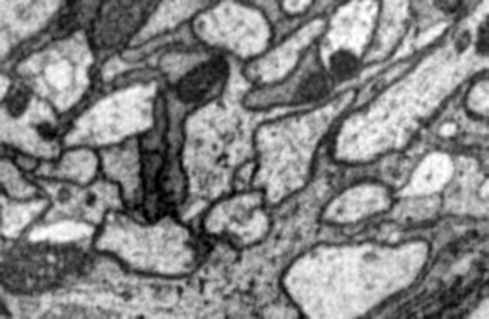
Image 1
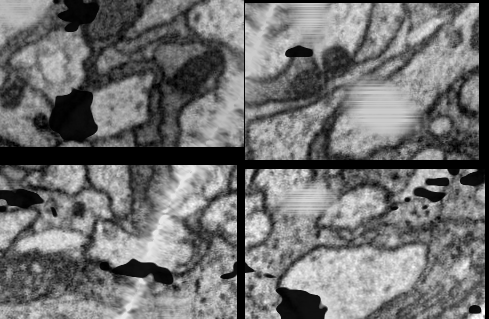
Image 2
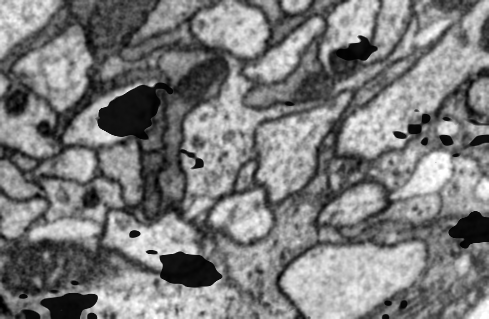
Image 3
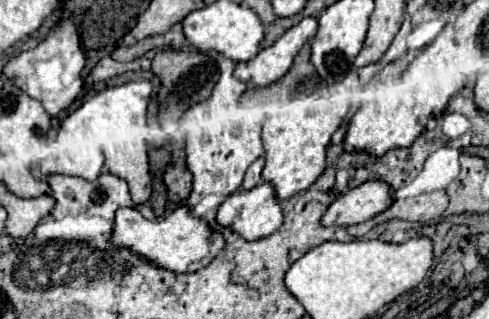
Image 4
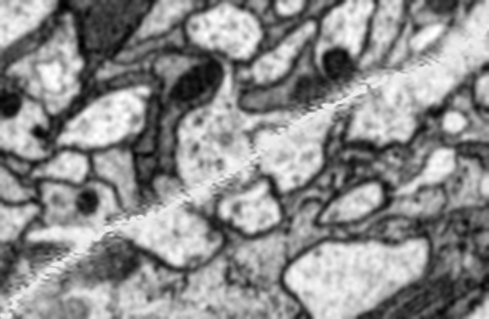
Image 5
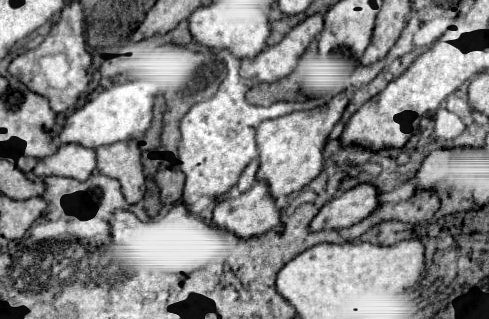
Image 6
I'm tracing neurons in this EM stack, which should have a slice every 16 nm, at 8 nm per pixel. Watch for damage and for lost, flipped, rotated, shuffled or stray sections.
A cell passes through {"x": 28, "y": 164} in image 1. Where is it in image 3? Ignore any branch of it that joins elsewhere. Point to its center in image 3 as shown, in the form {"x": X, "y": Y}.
{"x": 22, "y": 162}

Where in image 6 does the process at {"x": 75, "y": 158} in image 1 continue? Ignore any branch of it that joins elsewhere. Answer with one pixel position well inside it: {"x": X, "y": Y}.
{"x": 73, "y": 162}

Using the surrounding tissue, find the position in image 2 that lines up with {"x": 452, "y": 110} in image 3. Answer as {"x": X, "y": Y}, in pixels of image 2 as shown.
{"x": 445, "y": 107}

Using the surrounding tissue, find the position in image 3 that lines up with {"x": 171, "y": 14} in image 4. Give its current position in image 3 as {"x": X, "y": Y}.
{"x": 178, "y": 12}

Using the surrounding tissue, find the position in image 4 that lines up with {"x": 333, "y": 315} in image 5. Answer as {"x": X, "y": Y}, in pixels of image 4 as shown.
{"x": 335, "y": 317}

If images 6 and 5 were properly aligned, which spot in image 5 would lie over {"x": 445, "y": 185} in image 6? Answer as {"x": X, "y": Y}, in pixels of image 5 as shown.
{"x": 450, "y": 181}

